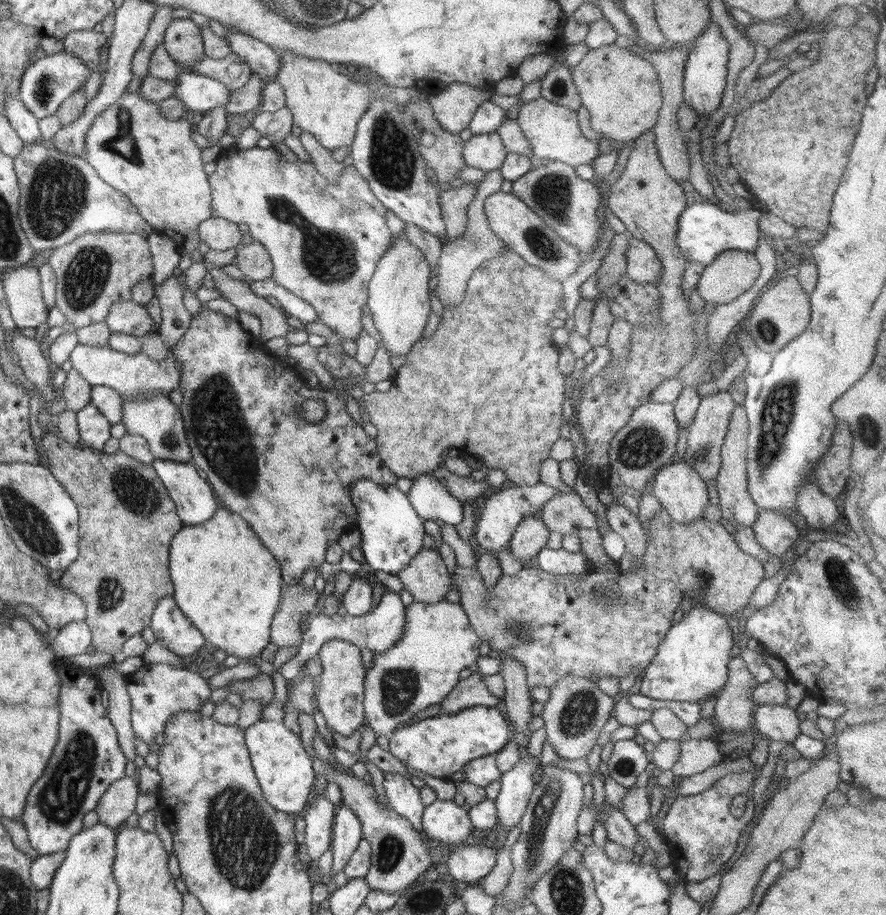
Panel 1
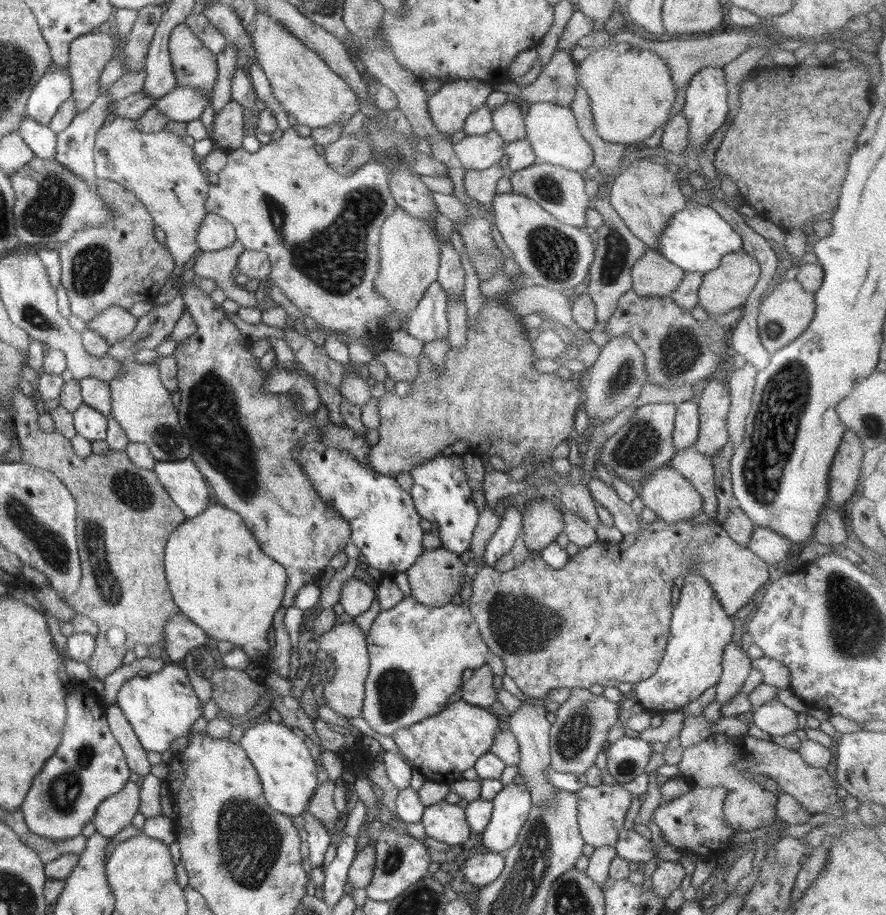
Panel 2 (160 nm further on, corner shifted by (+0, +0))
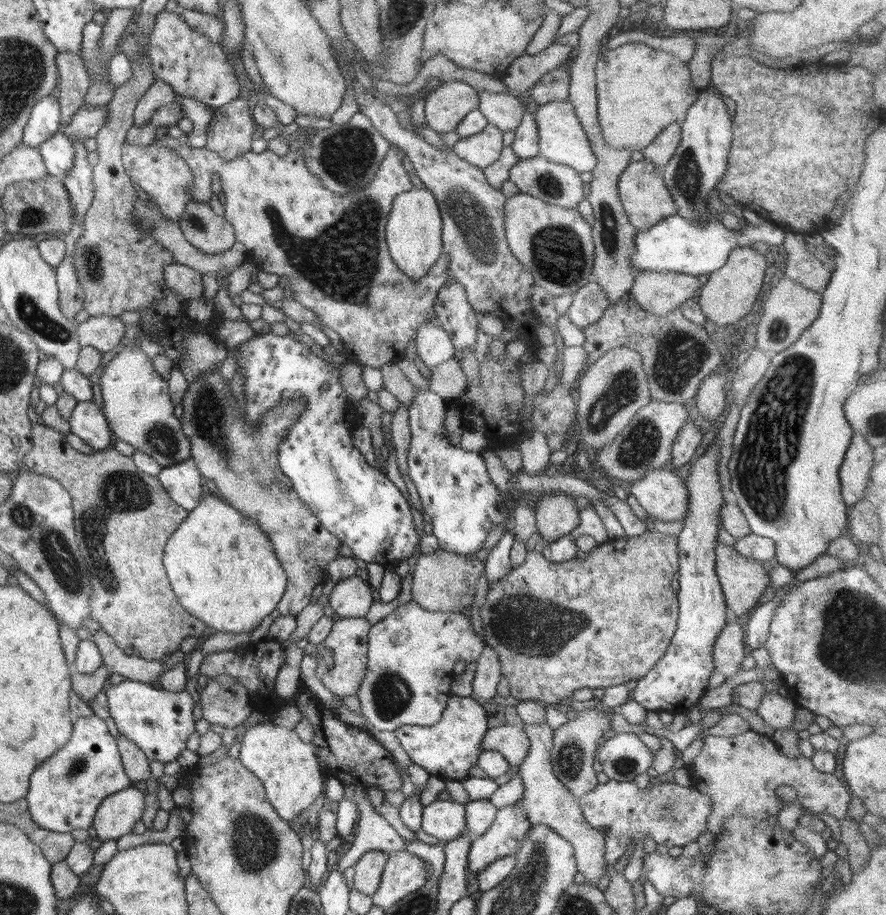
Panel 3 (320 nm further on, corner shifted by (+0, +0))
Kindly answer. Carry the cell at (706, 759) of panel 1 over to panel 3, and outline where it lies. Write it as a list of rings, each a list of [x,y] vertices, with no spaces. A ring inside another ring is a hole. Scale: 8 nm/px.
[[[752,729],[734,736],[708,735],[704,739],[700,753],[694,758],[688,769],[692,773],[693,787],[710,797],[712,810],[707,818],[707,830],[714,835],[720,834],[726,828],[725,822],[729,816],[744,815],[758,820],[767,820],[769,816],[777,815],[783,807],[783,800],[774,791],[780,785],[788,785],[794,788],[801,806],[814,813],[831,814],[839,821],[847,816],[846,810],[848,810],[851,794],[834,773],[826,774],[816,770],[813,762],[805,756],[796,758],[784,756],[770,737]]]

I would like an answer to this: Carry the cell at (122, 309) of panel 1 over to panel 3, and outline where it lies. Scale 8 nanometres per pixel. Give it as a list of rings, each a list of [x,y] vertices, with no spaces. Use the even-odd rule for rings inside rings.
[[[104,315],[91,316],[76,325],[80,347],[94,347],[102,354],[122,346],[120,340],[128,327],[118,316]]]

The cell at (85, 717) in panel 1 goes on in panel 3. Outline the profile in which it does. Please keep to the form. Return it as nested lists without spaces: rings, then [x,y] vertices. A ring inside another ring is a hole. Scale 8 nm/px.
[[[93,715],[76,718],[76,721],[73,721],[70,740],[34,769],[29,778],[29,789],[25,799],[34,824],[52,832],[70,833],[72,830],[88,830],[93,824],[94,815],[100,803],[107,796],[130,786],[132,782],[123,769],[117,740],[110,735],[104,719]]]

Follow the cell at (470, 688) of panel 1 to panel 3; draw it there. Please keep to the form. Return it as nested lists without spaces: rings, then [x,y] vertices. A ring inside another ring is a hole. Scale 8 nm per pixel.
[[[485,644],[476,660],[476,664],[471,697],[473,699],[490,700],[497,696],[497,686],[501,679],[501,662],[498,652],[489,644]]]

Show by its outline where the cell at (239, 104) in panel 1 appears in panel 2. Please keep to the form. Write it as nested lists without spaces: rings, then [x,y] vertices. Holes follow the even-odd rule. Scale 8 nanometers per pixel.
[[[231,101],[216,114],[213,125],[215,137],[219,143],[215,145],[215,148],[228,153],[242,147],[244,126],[241,120],[241,111],[242,107],[235,101]]]

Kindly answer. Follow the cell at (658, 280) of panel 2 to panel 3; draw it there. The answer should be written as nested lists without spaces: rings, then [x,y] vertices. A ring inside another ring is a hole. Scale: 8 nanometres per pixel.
[[[641,270],[635,276],[630,295],[654,316],[666,316],[681,306],[698,290],[698,277],[681,272]]]

